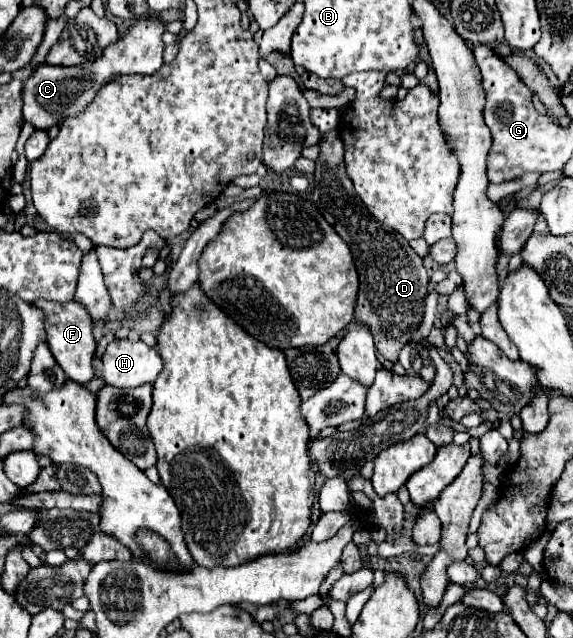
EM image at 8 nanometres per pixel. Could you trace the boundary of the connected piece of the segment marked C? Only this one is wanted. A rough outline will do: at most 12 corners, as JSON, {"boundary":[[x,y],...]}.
{"boundary":[[135,21],[79,67],[37,65],[23,119],[47,131],[83,113],[99,87],[151,75],[165,21]]}

